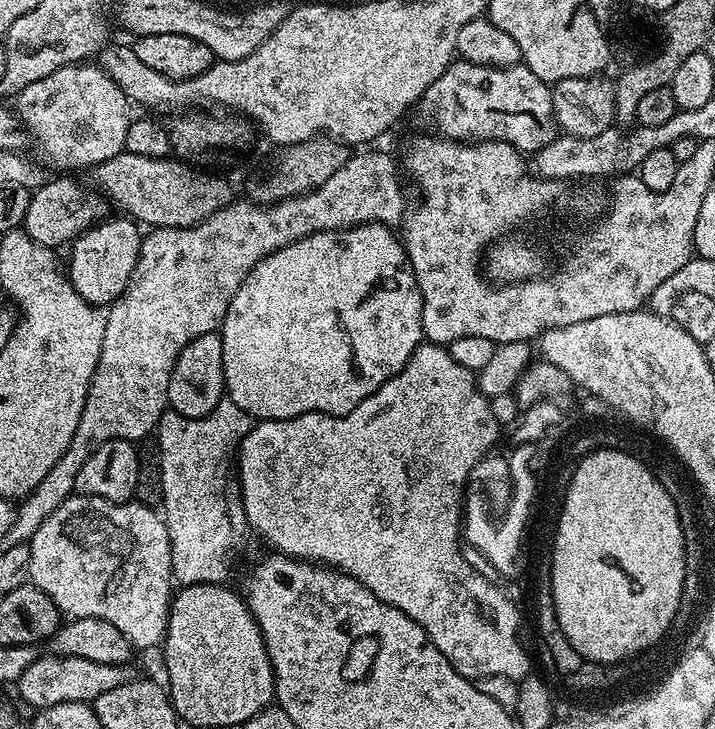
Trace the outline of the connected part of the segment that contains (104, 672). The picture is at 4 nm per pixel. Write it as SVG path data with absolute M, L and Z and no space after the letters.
M37 655L18 681L20 696L32 710L58 706L58 702L95 702L102 694L106 694L106 690L114 690L114 686L122 686L130 678L129 669L123 664L90 662L77 656L47 655Z

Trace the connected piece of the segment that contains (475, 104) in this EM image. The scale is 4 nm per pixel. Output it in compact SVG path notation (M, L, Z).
M459 58L430 85L418 101L420 116L429 124L429 129L438 130L439 135L449 140L504 140L519 152L535 154L545 148L558 135L558 125L552 105L552 88L539 80L524 63L509 68L482 66Z

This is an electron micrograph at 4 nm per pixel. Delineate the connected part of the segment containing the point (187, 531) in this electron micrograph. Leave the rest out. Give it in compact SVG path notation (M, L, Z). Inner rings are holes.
M227 398L220 400L218 406L202 418L186 418L168 410L160 419L154 436L160 439L160 492L164 495L162 512L172 543L172 574L177 585L223 585L232 572L232 555L243 542L244 532L249 531L249 526L244 501L233 477L232 480L228 477L228 464L230 468L230 461L239 449L240 441L251 430L253 423L254 417Z

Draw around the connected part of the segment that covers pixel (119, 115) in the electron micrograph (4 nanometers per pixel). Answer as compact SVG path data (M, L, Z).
M92 62L68 64L64 68L54 70L54 74L38 78L38 82L30 82L30 86L26 86L26 90L22 90L14 100L14 111L21 124L27 128L29 137L40 147L41 154L45 156L43 159L53 169L88 170L92 165L106 162L106 158L114 158L119 152L123 152L126 130L134 119L133 113L128 113L128 108L130 109L128 95L121 90L118 82L114 82L114 78L107 76L103 68Z

